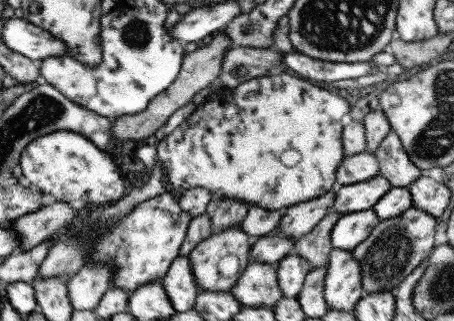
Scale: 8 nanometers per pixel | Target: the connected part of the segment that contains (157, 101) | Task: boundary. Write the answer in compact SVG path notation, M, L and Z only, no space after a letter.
M219 31L209 36L206 41L199 43L192 52L183 54L175 80L162 93L154 96L145 109L137 114L118 116L111 120L110 133L117 147L126 141L142 140L152 134L159 134L163 124L174 110L181 108L187 102L192 102L191 98L194 94L215 82L220 73L221 59L229 48L229 38L225 36L225 32Z

